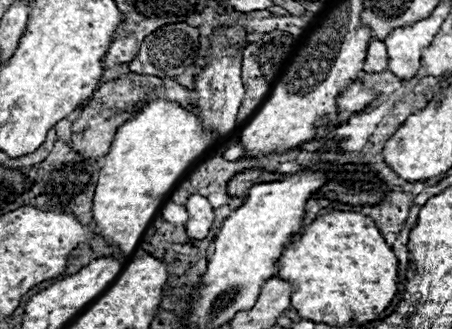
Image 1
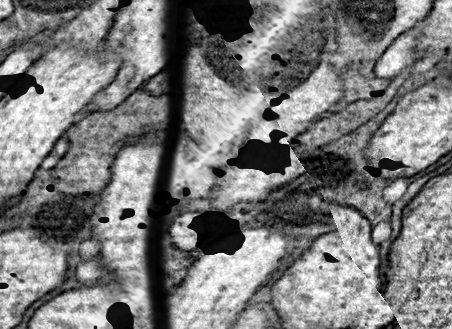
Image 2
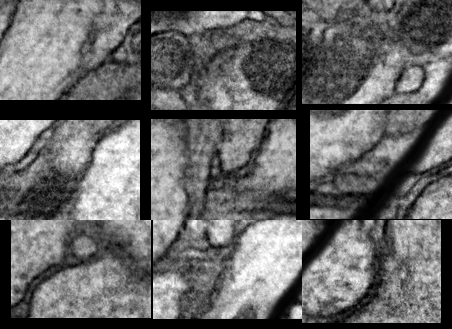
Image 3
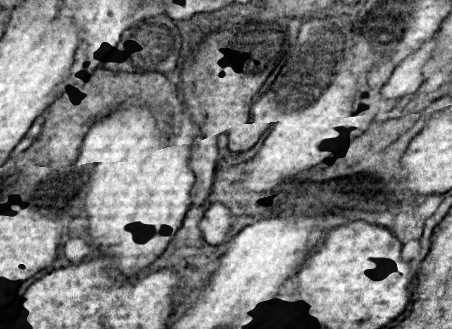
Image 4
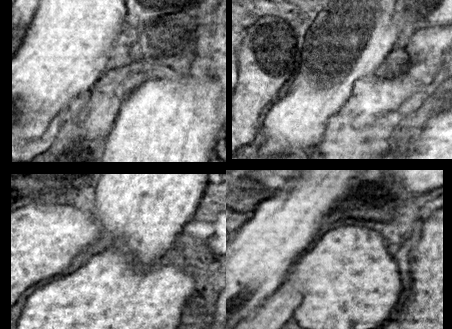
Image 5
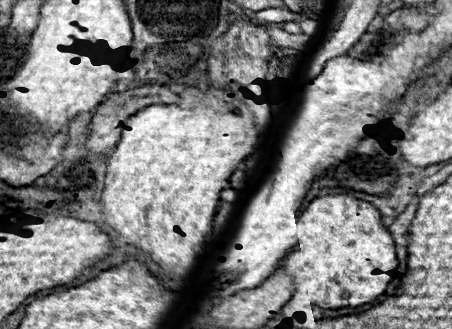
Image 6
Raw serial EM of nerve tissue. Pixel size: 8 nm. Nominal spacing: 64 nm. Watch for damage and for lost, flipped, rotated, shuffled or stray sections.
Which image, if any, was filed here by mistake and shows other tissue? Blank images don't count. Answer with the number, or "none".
none

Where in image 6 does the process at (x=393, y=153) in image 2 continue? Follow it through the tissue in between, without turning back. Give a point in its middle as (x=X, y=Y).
(x=438, y=135)

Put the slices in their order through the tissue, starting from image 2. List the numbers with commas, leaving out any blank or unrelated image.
2, 4, 3, 1, 5, 6

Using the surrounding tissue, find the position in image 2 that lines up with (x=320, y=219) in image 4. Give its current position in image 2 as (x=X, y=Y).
(x=308, y=227)

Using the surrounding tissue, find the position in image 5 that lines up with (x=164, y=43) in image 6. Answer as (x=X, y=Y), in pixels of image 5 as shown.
(x=155, y=15)

